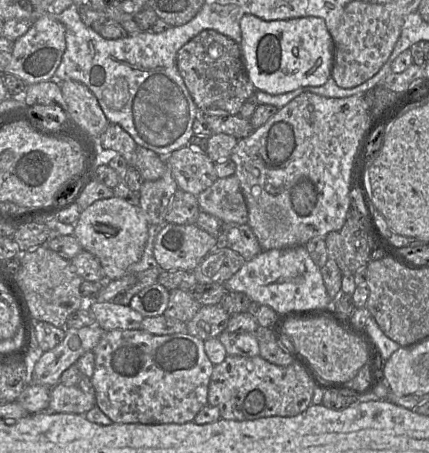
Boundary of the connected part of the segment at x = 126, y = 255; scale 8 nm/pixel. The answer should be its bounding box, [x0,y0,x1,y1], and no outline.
[74,196,149,279]

